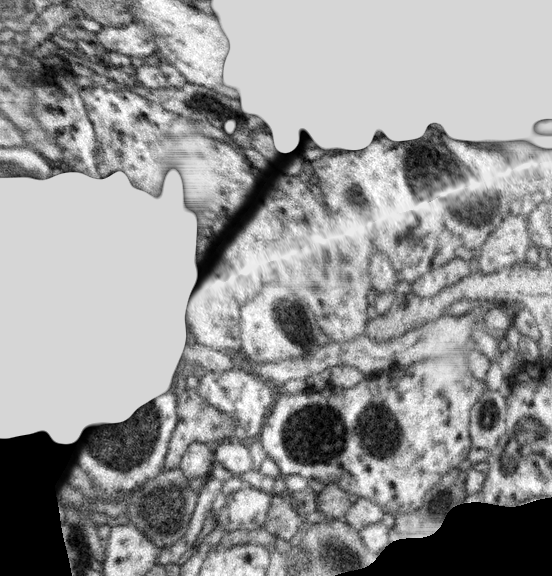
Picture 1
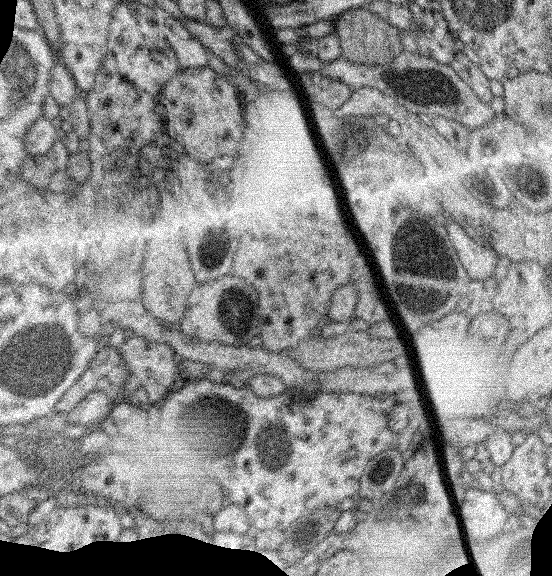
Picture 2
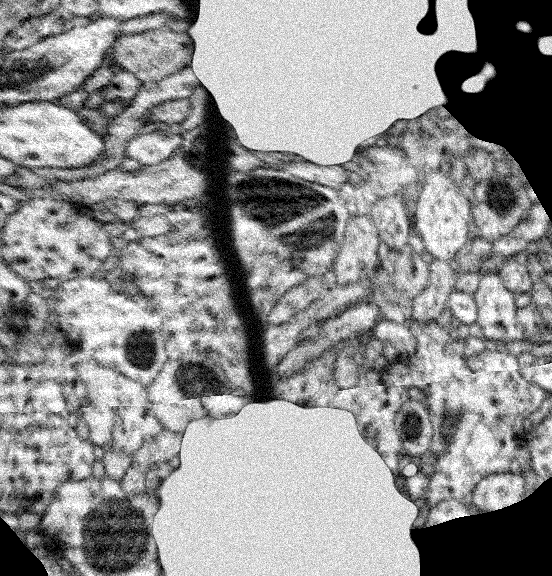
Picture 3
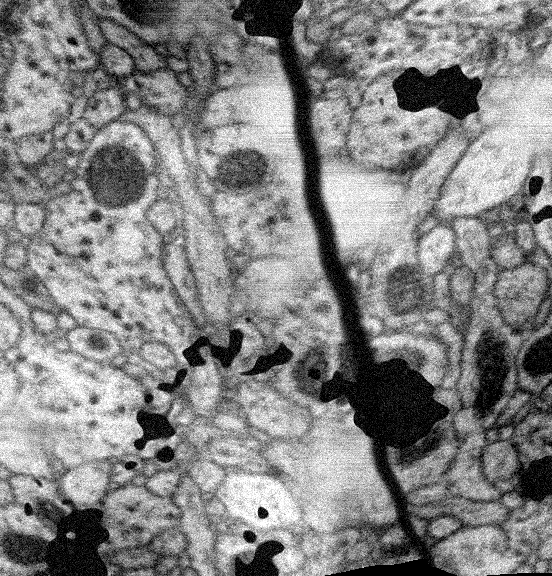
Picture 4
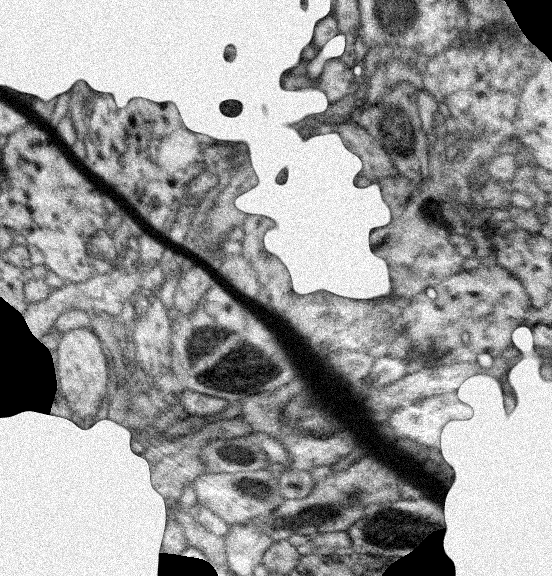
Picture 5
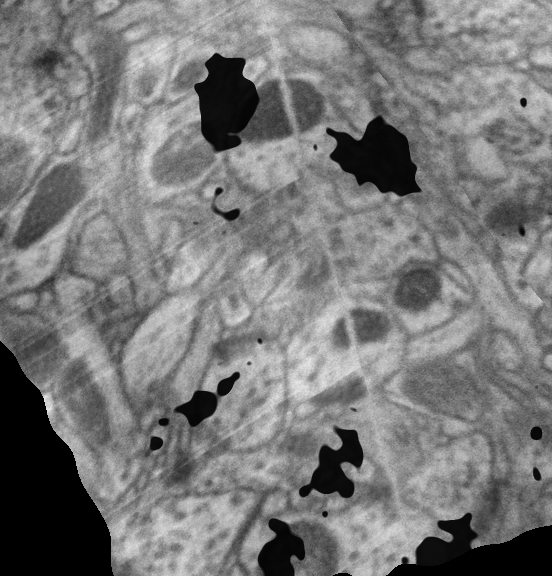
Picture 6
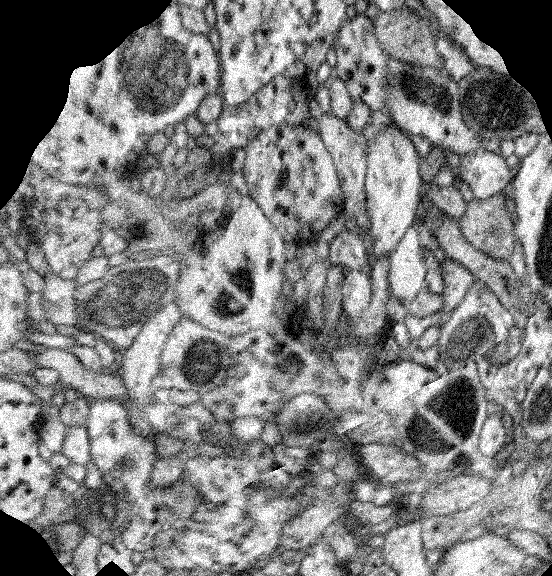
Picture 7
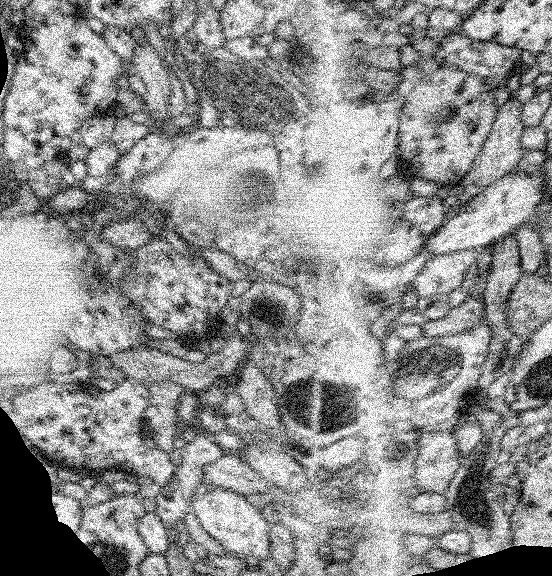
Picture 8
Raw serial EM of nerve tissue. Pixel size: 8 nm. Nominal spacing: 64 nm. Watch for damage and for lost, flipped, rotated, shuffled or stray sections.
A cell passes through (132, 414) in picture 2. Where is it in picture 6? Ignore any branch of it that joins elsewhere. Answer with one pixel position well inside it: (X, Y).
(539, 266)

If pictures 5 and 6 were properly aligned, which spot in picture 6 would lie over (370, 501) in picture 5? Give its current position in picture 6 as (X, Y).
(89, 182)

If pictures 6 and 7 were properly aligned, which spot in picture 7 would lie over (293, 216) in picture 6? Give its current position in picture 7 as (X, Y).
(347, 359)

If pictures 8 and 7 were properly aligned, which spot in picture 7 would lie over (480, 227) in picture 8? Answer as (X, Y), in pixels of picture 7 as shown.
(394, 217)

